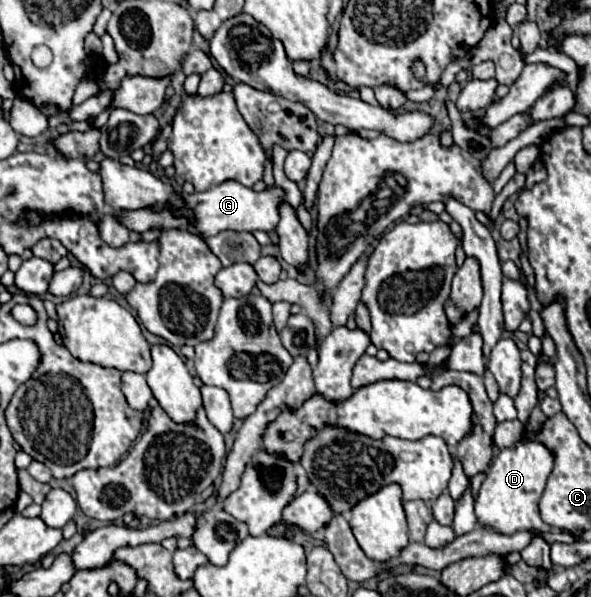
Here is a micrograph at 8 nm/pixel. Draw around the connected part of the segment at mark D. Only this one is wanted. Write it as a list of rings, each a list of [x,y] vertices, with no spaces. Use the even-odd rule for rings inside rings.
[[[522,438],[512,448],[504,448],[486,472],[486,480],[478,490],[478,498],[474,502],[478,522],[498,534],[514,534],[518,530],[551,532],[552,527],[540,520],[538,500],[544,492],[546,478],[552,472],[552,464],[552,452],[534,440]]]

